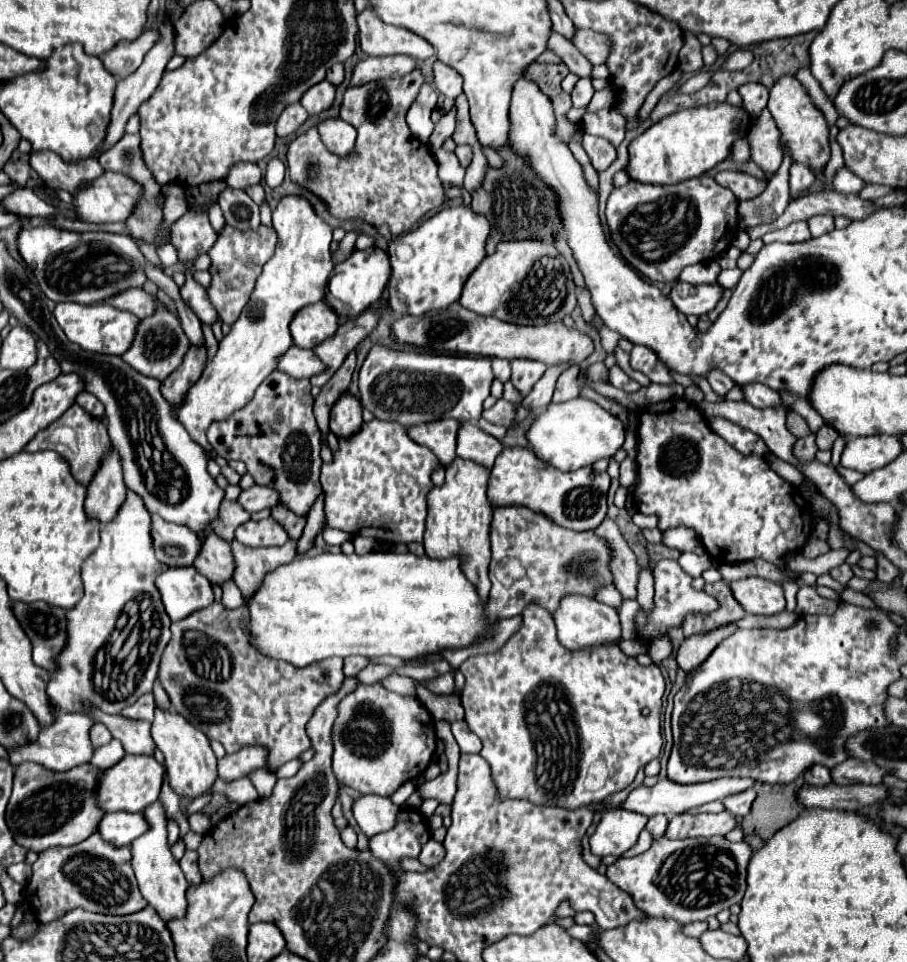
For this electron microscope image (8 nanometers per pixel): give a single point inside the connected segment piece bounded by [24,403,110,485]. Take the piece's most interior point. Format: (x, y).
(91, 438)

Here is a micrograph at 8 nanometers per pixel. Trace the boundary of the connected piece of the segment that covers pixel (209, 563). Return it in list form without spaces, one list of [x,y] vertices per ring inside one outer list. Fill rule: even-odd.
[[[212,531],[204,533],[204,537],[200,537],[200,543],[202,545],[198,557],[194,559],[194,569],[216,585],[222,585],[232,579],[234,565],[230,543]]]

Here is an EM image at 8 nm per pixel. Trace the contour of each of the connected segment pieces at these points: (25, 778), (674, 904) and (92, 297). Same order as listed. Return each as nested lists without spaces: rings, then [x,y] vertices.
[[[30,761],[20,763],[14,773],[14,789],[6,809],[6,823],[16,837],[16,843],[40,853],[48,847],[76,845],[94,835],[106,813],[94,799],[102,773],[102,769],[90,763],[70,771],[50,771]]]
[[[666,837],[652,843],[652,847],[632,859],[616,859],[606,867],[606,877],[624,893],[632,897],[636,907],[650,917],[668,917],[678,923],[706,921],[722,909],[728,909],[734,903],[740,903],[746,891],[746,867],[752,857],[752,849],[740,841],[730,843],[724,837],[706,837],[706,839],[686,839],[686,841],[668,841]]]
[[[44,225],[22,229],[18,235],[18,249],[24,261],[32,267],[44,295],[54,303],[70,301],[80,305],[94,305],[130,287],[142,289],[146,283],[146,257],[138,249],[136,241],[132,241],[128,235],[104,231],[74,233]]]

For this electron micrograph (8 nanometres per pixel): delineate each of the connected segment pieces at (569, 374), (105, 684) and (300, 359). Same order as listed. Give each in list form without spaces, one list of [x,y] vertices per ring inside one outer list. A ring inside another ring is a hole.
[[[566,369],[558,381],[556,381],[556,389],[554,389],[554,397],[552,401],[554,403],[562,403],[562,401],[568,401],[568,399],[574,399],[578,397],[578,385],[576,385],[576,377],[574,373],[578,373],[580,369]]]
[[[128,491],[124,509],[120,509],[112,525],[104,525],[104,529],[100,529],[100,545],[82,565],[84,597],[68,611],[68,645],[60,653],[58,669],[48,683],[48,697],[56,713],[84,711],[84,701],[92,701],[104,713],[120,713],[124,707],[136,703],[142,693],[152,691],[160,657],[172,637],[170,617],[166,615],[160,593],[156,593],[154,587],[154,579],[160,569],[168,567],[160,565],[152,553],[150,513],[144,509],[140,497]],[[138,595],[148,595],[154,605],[154,629],[150,629],[146,637],[140,637],[140,641],[126,641],[120,653],[112,657],[110,635],[116,629],[116,621],[122,615],[124,605]]]
[[[292,345],[284,355],[278,357],[276,369],[288,373],[294,379],[302,379],[302,377],[308,379],[314,373],[320,373],[320,369],[324,369],[324,365],[320,365],[320,359],[316,359],[312,351],[298,349],[296,345]]]

